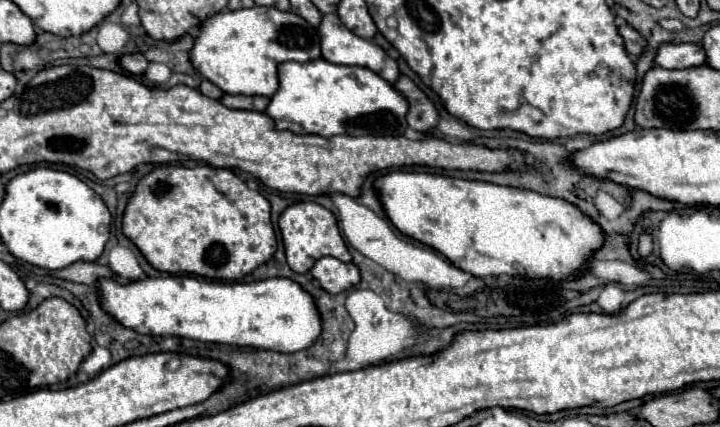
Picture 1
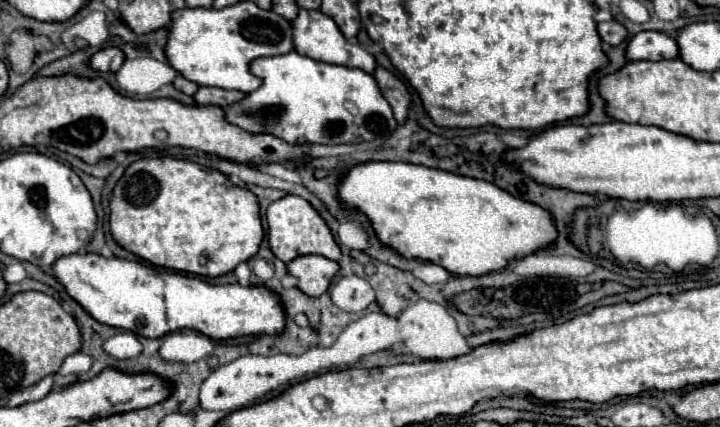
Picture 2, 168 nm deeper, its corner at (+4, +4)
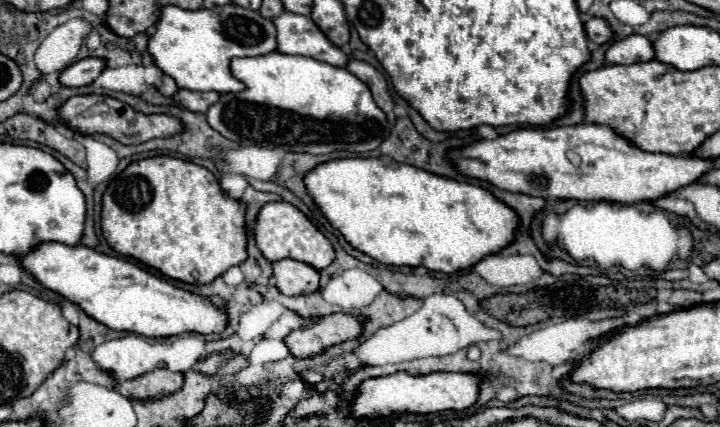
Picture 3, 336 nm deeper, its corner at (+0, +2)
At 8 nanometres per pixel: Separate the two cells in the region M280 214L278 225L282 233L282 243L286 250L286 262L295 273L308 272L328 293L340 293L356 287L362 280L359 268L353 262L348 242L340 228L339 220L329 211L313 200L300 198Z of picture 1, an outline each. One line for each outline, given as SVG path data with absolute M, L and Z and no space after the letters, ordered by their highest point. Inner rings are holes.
M304 198L299 200L300 203L292 201L291 205L280 214L278 221L282 243L286 250L286 262L290 269L295 273L307 274L318 259L326 256L336 257L344 263L353 262L350 247L341 232L337 217L327 207L322 207L313 200Z
M321 257L310 272L328 293L340 293L356 287L362 280L359 268L354 262L344 263L336 257Z

